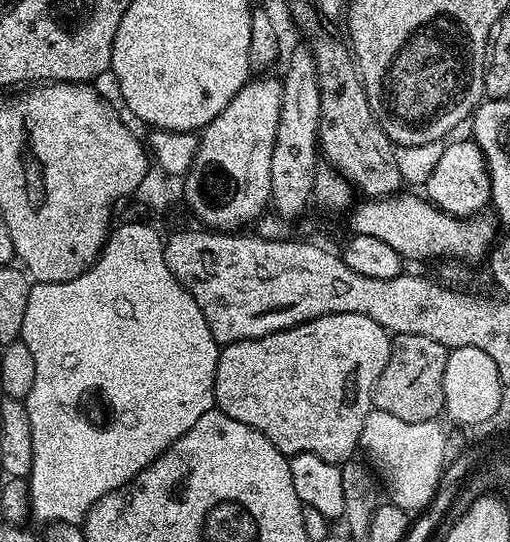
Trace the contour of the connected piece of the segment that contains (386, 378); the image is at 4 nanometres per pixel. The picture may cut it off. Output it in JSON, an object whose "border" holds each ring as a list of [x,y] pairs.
{"border":[[[423,334],[394,335],[392,342],[391,358],[387,358],[387,366],[373,387],[373,408],[403,418],[403,422],[438,419],[445,411],[443,374],[449,352],[435,338]]]}

